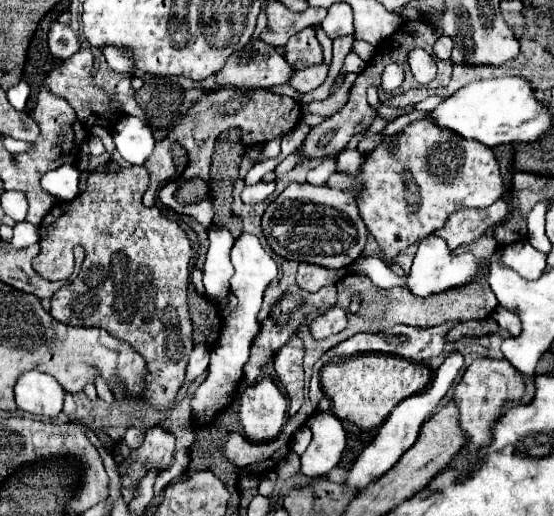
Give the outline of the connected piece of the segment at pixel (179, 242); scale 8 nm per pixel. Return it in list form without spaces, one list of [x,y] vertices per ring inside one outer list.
[[[129,166],[119,172],[89,174],[85,192],[72,201],[57,202],[43,218],[39,226],[41,250],[33,258],[33,268],[45,280],[63,280],[63,276],[71,276],[73,270],[73,248],[85,248],[87,256],[81,272],[71,284],[55,292],[51,298],[49,314],[63,324],[103,328],[119,340],[129,342],[133,350],[143,354],[147,360],[147,400],[155,408],[169,408],[185,382],[185,368],[193,350],[191,318],[187,310],[187,286],[191,280],[193,248],[187,232],[175,220],[165,218],[157,208],[143,206],[141,198],[147,186],[149,172],[145,166]]]

